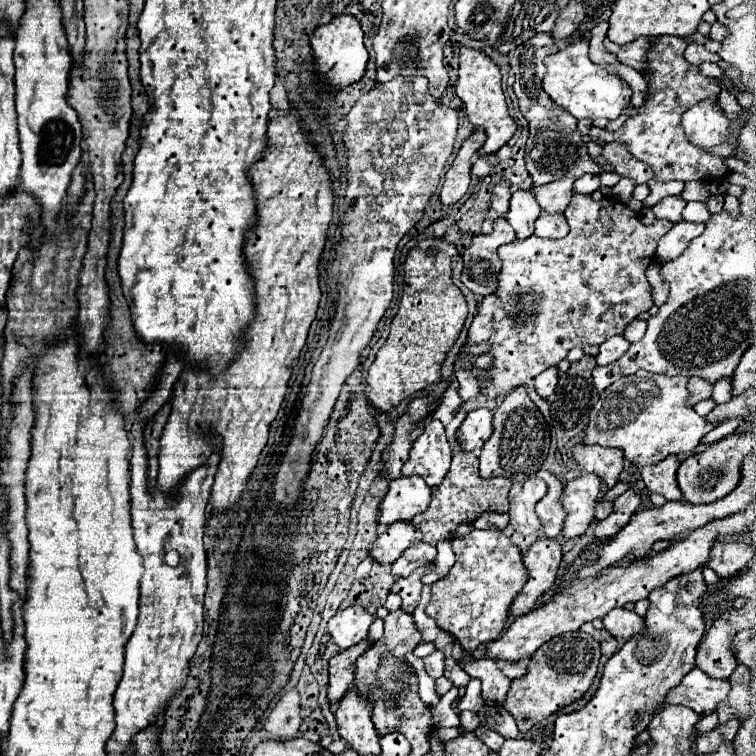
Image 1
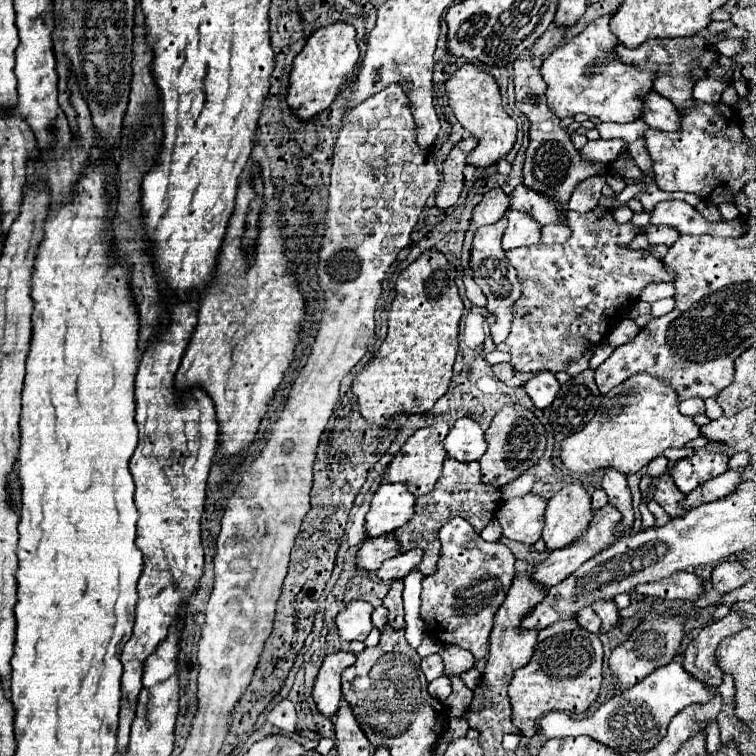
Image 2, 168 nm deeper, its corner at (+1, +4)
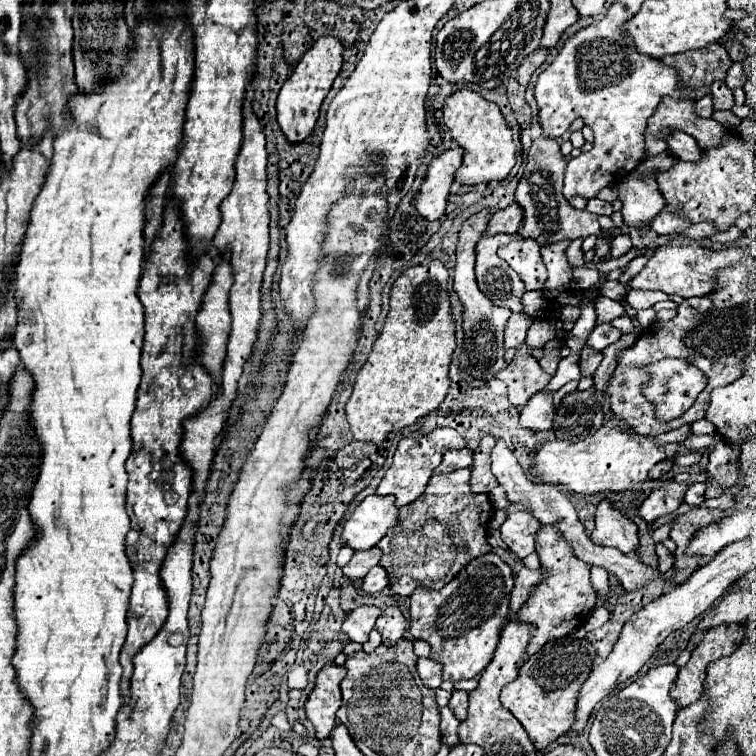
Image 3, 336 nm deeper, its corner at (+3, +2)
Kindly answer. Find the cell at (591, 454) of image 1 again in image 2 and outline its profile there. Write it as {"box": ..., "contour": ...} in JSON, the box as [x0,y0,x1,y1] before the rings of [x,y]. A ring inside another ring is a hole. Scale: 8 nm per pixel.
{"box":[601,469,635,537],"contour":[[[605,469],[605,477],[603,477],[601,487],[609,497],[609,505],[615,505],[623,515],[621,525],[615,529],[615,535],[623,537],[633,527],[633,519],[635,519],[633,509],[631,509],[631,493],[627,487],[627,477],[615,469]]]}

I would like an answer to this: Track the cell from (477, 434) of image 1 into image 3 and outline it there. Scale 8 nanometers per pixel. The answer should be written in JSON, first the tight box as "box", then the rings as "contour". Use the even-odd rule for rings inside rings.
{"box":[437,449,473,471],"contour":[[[449,449],[443,455],[441,465],[437,467],[437,471],[455,471],[461,467],[471,467],[473,463],[473,451],[471,449]]]}

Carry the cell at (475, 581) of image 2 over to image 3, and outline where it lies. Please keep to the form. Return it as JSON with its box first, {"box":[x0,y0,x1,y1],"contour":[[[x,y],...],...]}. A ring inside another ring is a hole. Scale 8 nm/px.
{"box":[411,551,513,681],"contour":[[[493,551],[487,555],[469,561],[455,579],[451,579],[443,589],[433,591],[425,587],[417,587],[411,595],[411,635],[413,639],[423,639],[431,645],[431,659],[443,665],[443,679],[459,681],[459,679],[473,679],[477,677],[493,659],[497,647],[497,633],[501,625],[507,621],[509,615],[509,599],[513,589],[513,571],[507,563],[499,559]]]}

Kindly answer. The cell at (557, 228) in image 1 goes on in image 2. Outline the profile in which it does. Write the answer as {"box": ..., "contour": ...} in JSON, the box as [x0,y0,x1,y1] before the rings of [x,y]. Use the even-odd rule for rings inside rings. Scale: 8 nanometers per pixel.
{"box":[541,221,571,243],"contour":[[[561,221],[551,223],[551,225],[543,227],[543,231],[541,231],[541,243],[565,243],[569,237],[571,237],[571,231]]]}

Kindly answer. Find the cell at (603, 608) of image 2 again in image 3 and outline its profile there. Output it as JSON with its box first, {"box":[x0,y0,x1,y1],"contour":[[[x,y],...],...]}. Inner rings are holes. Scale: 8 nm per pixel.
{"box":[593,567,609,607],"contour":[[[593,567],[593,587],[597,591],[597,603],[595,607],[605,605],[607,597],[609,597],[609,581],[607,581],[607,571],[603,567]]]}

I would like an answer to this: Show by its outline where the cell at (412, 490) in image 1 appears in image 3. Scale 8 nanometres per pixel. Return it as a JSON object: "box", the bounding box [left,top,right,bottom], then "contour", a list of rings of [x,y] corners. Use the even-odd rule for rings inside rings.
{"box":[341,495,399,551],"contour":[[[369,495],[345,521],[341,541],[351,545],[355,551],[371,549],[399,523],[397,517],[399,507],[395,505],[393,495]]]}

